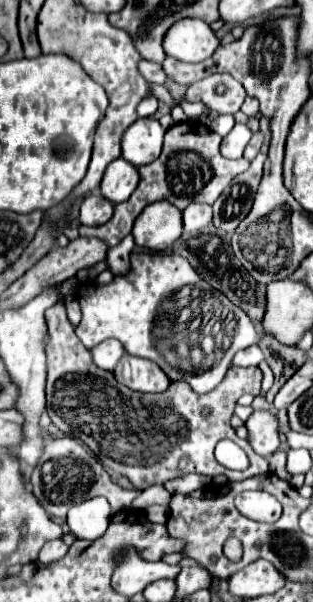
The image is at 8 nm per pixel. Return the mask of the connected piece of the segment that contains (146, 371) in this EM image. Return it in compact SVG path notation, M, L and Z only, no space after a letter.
M123 355L113 375L133 391L141 393L161 393L171 385L171 379L161 371L161 367L149 359Z

